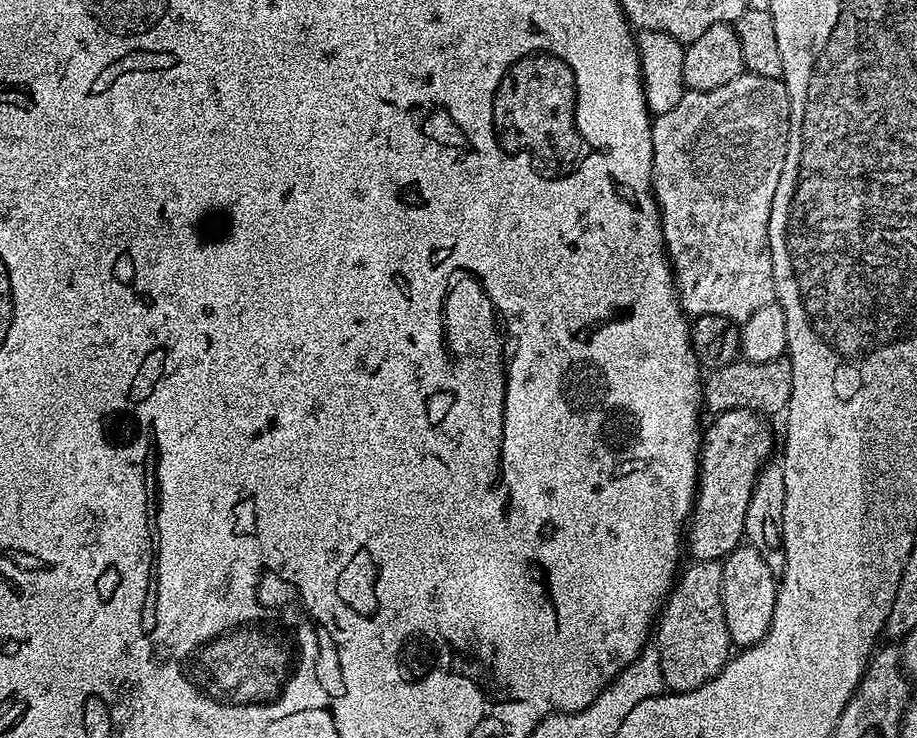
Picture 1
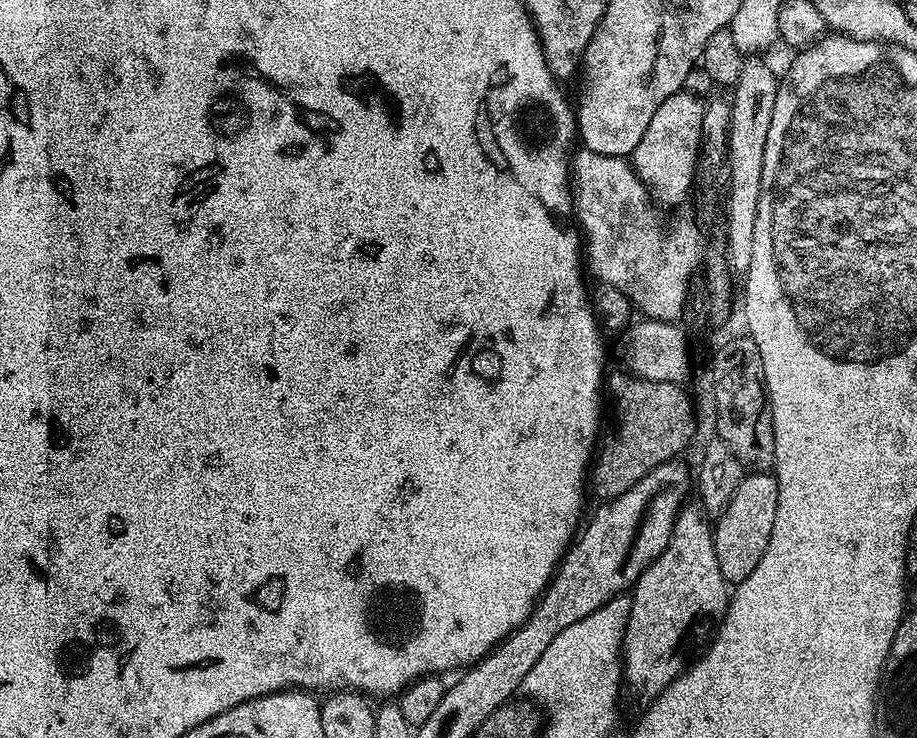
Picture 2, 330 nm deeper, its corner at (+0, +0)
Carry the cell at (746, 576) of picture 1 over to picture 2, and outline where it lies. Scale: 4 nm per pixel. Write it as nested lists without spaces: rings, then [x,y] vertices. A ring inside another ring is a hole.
[[[753,472],[745,475],[743,482],[734,490],[730,506],[720,513],[714,524],[712,541],[718,554],[718,570],[729,585],[741,584],[750,578],[750,570],[762,562],[766,546],[770,542],[770,530],[774,530],[774,510],[778,510],[778,482],[775,475]]]

